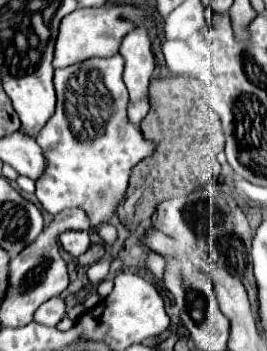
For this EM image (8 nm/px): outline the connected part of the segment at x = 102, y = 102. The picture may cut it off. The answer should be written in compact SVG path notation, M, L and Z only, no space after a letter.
M112 56L112 58L90 58L74 66L58 68L54 72L54 86L58 94L56 112L36 138L46 158L46 168L42 176L36 180L36 196L44 206L44 210L48 210L52 216L56 216L66 208L80 206L88 212L92 226L108 222L110 216L116 212L118 202L124 198L126 182L130 178L132 168L142 158L154 152L154 144L144 140L142 132L136 130L134 124L128 120L126 114L128 90L122 82L122 70L124 70L122 56Z

